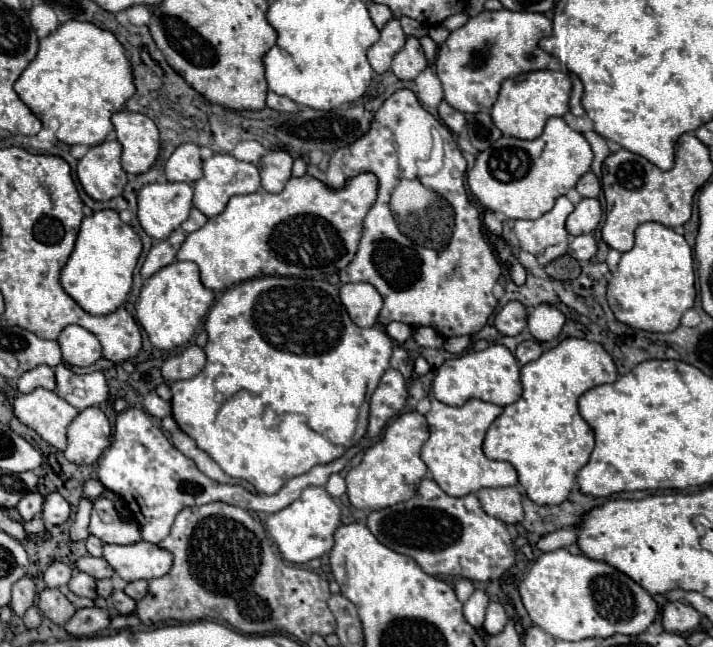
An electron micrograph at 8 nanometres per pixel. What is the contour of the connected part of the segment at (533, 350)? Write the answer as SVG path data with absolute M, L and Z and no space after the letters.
M524 341L518 345L518 349L514 351L516 359L524 365L524 363L530 363L534 359L538 359L542 355L542 347L538 341Z

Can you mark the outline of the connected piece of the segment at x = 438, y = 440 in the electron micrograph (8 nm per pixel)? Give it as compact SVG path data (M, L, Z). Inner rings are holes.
M432 397L432 409L426 413L430 437L422 447L422 457L430 469L430 477L448 495L462 497L468 493L476 493L482 487L518 485L518 473L510 463L488 459L482 451L484 435L500 413L502 413L502 407L480 401L480 399L470 399L462 407L450 407Z

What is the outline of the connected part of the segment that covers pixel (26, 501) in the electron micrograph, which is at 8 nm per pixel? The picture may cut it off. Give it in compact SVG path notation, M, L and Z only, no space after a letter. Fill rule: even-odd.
M32 489L32 491L28 491L28 493L20 499L20 503L18 503L16 507L18 507L22 519L28 521L30 515L40 515L42 505L44 505L44 497L42 497L42 493L40 493L38 489Z

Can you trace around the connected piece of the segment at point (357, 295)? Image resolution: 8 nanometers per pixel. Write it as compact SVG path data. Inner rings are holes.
M346 283L340 287L340 299L358 327L374 327L382 309L382 297L370 283Z

